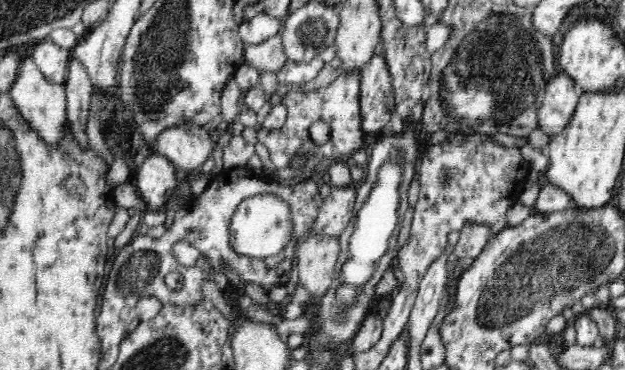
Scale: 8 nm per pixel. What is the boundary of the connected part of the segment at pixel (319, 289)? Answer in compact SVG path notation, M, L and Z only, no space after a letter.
M308 234L297 252L299 286L313 297L323 297L333 284L339 253L339 236Z

